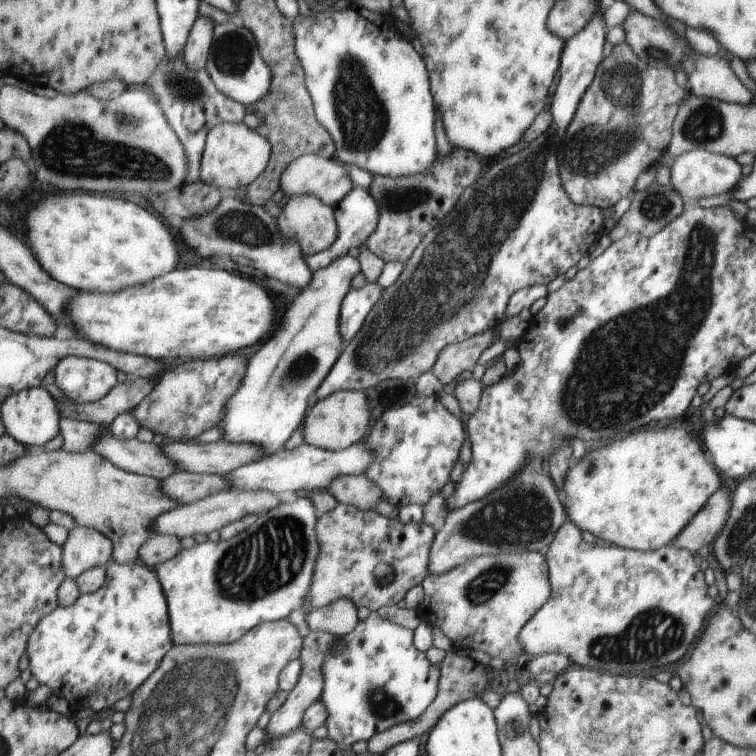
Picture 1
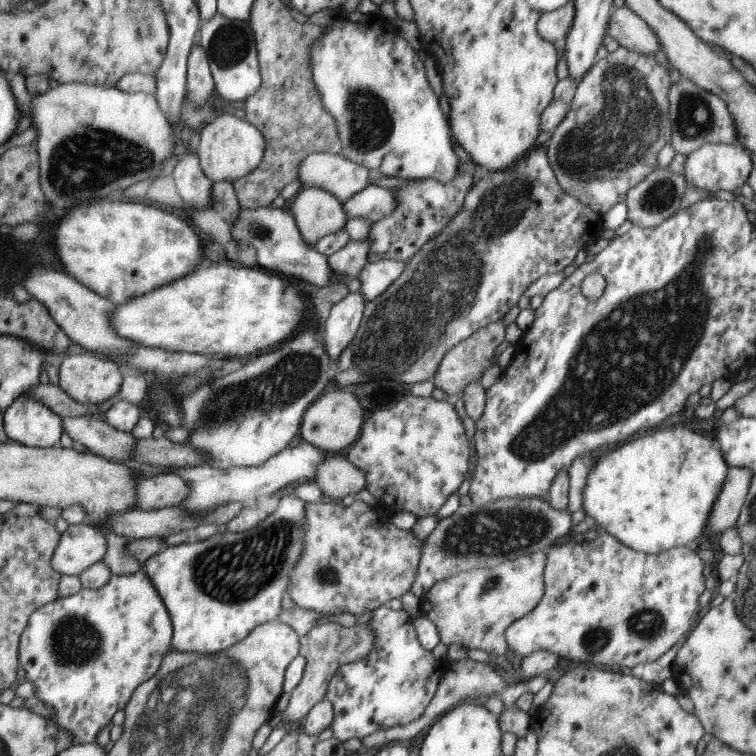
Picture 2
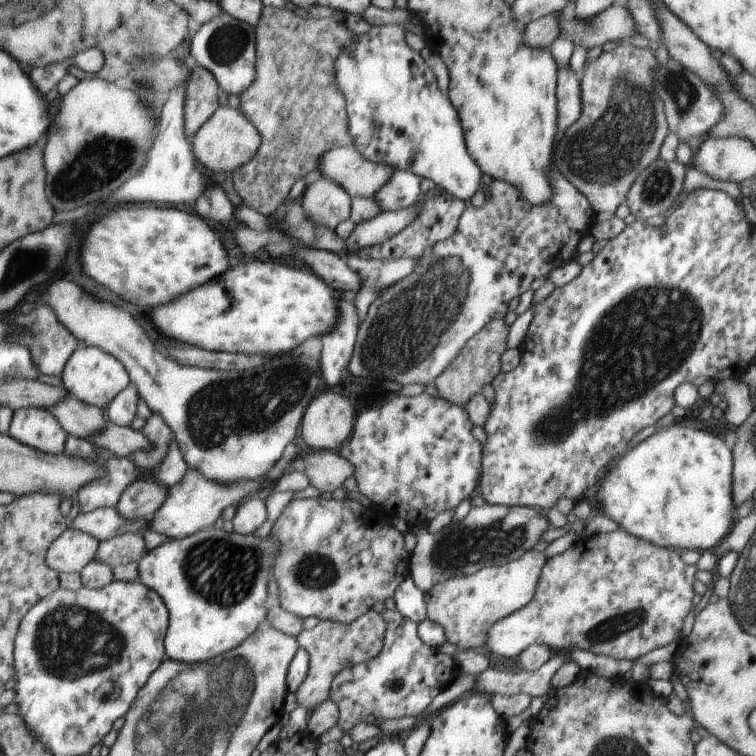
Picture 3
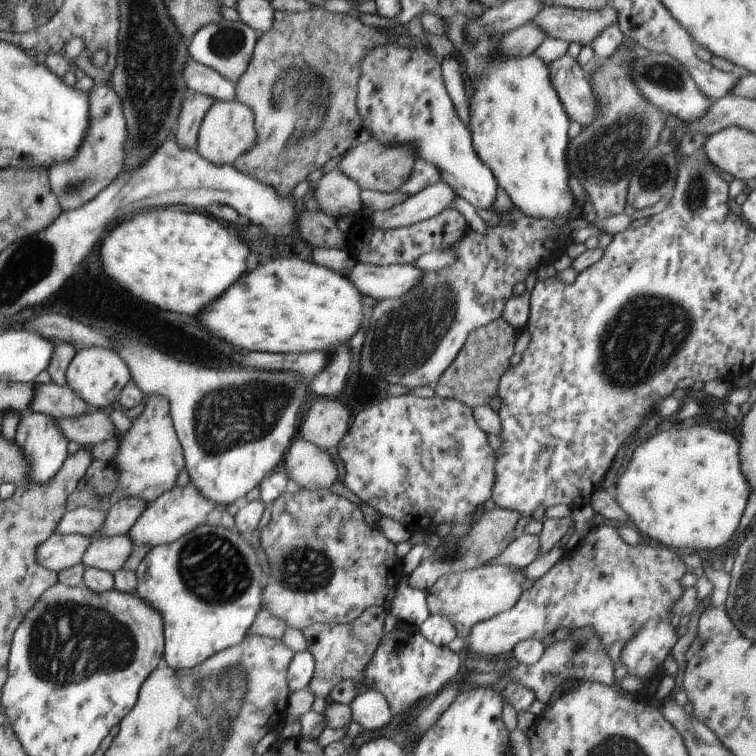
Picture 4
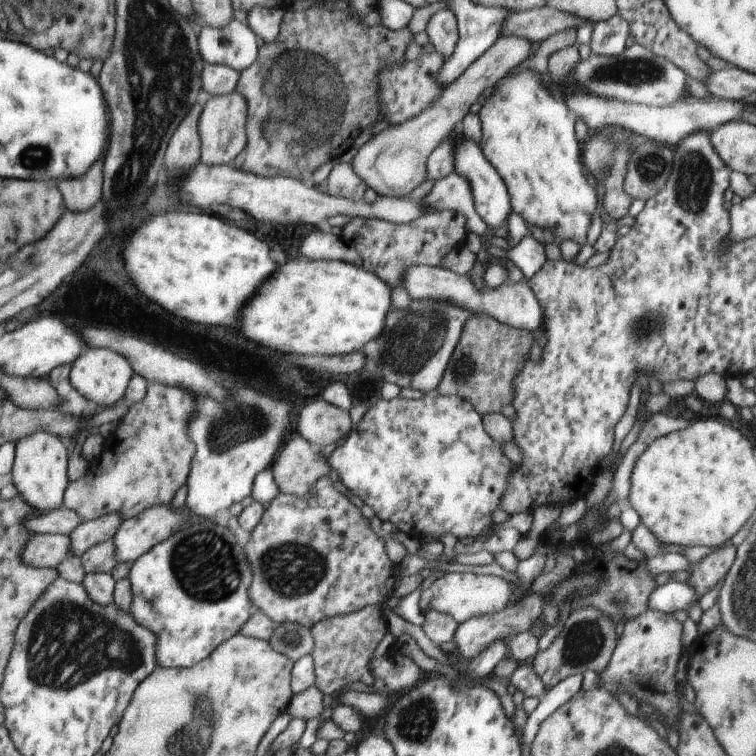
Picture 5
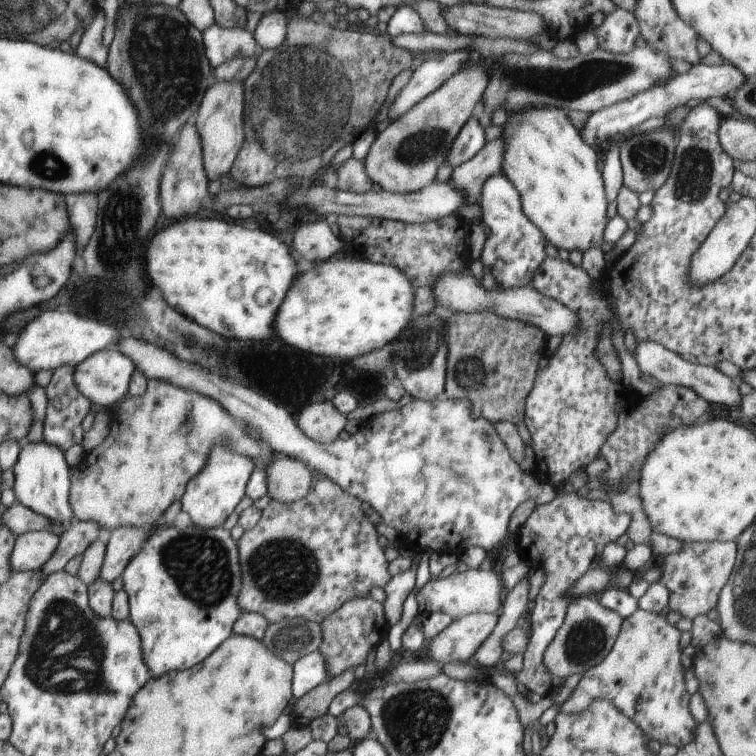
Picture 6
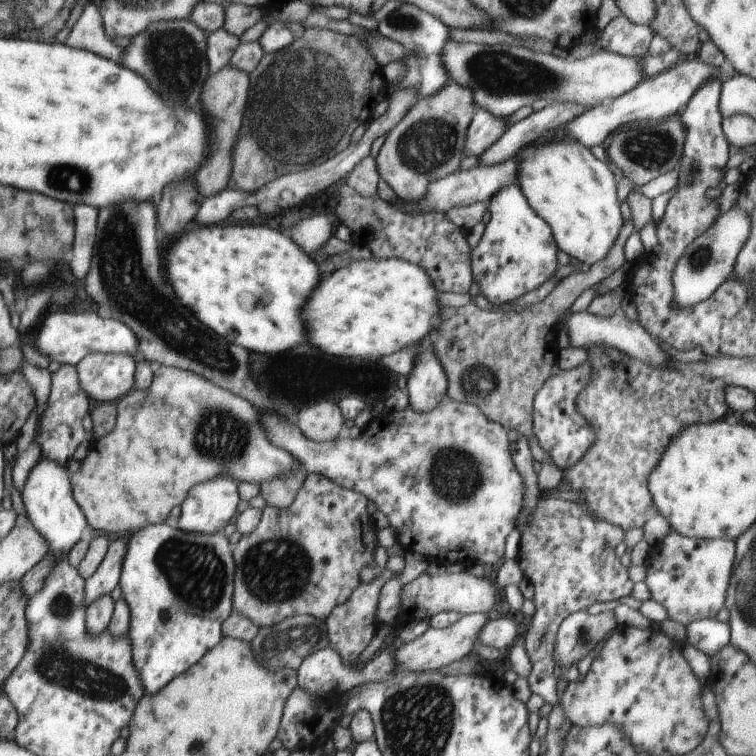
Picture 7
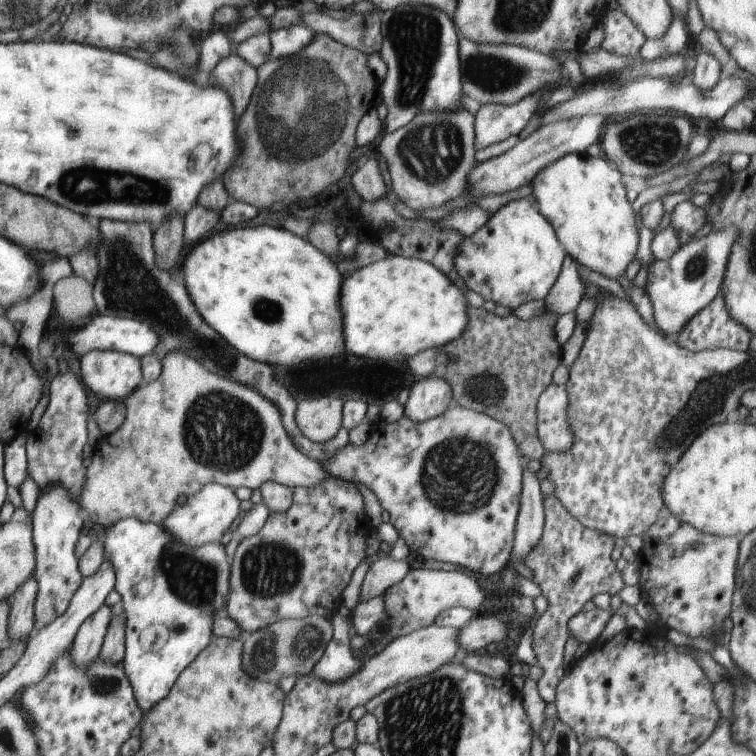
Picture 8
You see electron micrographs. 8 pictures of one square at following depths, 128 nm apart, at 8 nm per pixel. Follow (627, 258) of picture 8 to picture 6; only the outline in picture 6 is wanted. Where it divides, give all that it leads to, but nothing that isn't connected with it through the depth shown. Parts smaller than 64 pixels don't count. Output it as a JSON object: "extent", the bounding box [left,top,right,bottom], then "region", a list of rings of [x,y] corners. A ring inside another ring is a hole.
{"extent":[500,107,608,252],"region":[[[532,107],[525,111],[508,112],[508,121],[504,124],[504,134],[500,136],[504,140],[504,160],[502,170],[506,178],[518,190],[521,207],[524,216],[542,230],[542,234],[556,248],[578,250],[586,252],[592,246],[601,246],[604,241],[604,228],[606,228],[608,214],[608,199],[604,186],[602,172],[598,170],[598,154],[594,148],[584,142],[579,131],[574,127],[566,110],[561,107]]]}

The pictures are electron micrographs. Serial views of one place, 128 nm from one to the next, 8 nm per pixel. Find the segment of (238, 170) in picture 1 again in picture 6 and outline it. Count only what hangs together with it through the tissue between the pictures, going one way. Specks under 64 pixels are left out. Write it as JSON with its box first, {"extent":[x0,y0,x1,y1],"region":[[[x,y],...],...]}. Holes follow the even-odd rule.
{"extent":[193,82,245,180],"region":[[[215,82],[206,90],[204,98],[200,103],[197,115],[193,122],[200,134],[202,142],[203,166],[207,180],[216,180],[224,174],[231,172],[235,164],[238,152],[242,150],[245,141],[245,130],[243,129],[243,112],[245,105],[245,92],[242,83],[237,82]]]}

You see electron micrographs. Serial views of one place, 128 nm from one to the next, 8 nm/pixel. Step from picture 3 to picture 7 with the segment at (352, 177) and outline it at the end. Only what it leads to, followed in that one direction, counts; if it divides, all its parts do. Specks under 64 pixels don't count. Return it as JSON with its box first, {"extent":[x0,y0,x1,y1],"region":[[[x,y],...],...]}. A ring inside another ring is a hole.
{"extent":[376,82,475,205],"region":[[[450,82],[450,84],[446,84],[443,90],[440,90],[436,95],[432,97],[421,99],[416,102],[416,104],[409,110],[409,112],[402,118],[402,121],[388,132],[385,138],[382,139],[380,145],[380,151],[378,152],[378,156],[376,157],[377,168],[379,171],[379,176],[384,179],[392,189],[394,189],[397,196],[402,201],[409,201],[414,205],[418,205],[426,196],[429,185],[432,182],[438,181],[439,179],[445,178],[446,176],[456,173],[461,168],[461,163],[464,155],[465,141],[467,136],[468,128],[470,127],[472,118],[474,117],[474,109],[475,103],[473,102],[472,92],[467,87],[459,86],[456,82]]]}

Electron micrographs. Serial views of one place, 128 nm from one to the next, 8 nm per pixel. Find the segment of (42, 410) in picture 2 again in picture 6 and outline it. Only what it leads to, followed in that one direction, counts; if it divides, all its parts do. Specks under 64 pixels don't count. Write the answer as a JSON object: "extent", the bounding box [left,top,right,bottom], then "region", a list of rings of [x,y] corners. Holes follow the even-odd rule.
{"extent":[13,442,75,535],"region":[[[28,442],[21,445],[21,450],[16,464],[13,466],[14,486],[16,500],[50,520],[50,531],[61,535],[64,530],[68,530],[70,524],[75,520],[74,507],[71,505],[70,492],[70,472],[68,464],[64,460],[62,450],[51,443]]]}

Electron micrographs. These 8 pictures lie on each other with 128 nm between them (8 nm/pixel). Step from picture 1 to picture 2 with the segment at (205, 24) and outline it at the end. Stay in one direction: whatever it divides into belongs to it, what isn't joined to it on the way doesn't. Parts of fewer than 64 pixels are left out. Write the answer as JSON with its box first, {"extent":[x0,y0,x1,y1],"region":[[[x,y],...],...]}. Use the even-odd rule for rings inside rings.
{"extent":[186,43,215,106],"region":[[[197,43],[188,56],[186,86],[188,98],[196,106],[206,104],[210,100],[210,96],[215,92],[214,79],[210,72],[204,48]]]}

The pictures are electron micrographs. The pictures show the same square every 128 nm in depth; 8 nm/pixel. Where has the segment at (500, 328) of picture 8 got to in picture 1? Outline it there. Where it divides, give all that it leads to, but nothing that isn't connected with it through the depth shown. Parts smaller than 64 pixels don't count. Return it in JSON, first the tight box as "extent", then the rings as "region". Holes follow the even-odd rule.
{"extent":[431,327,498,385],"region":[[[494,327],[482,334],[476,334],[459,343],[445,346],[436,358],[436,364],[431,371],[440,379],[443,385],[449,384],[462,372],[472,370],[477,364],[480,354],[492,345],[492,340],[498,336]]]}

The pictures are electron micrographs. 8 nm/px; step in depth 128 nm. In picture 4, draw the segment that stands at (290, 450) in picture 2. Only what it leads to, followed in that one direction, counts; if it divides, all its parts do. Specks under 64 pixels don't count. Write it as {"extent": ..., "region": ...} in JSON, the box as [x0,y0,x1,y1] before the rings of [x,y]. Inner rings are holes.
{"extent":[127,482,221,548],"region":[[[188,482],[186,486],[176,485],[175,489],[168,490],[161,494],[156,500],[148,503],[146,510],[142,512],[142,516],[136,520],[136,524],[127,532],[132,542],[136,544],[136,548],[140,546],[156,546],[176,542],[188,532],[192,532],[194,528],[206,524],[208,515],[215,509],[221,507],[202,495],[202,492]]]}

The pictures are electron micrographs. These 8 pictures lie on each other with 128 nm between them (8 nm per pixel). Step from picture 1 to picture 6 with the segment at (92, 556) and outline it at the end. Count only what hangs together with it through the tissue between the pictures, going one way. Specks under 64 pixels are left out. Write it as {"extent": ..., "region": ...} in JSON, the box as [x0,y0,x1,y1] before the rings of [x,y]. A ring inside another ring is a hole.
{"extent":[11,531,59,572],"region":[[[54,531],[25,532],[14,542],[11,568],[16,572],[42,569],[56,552],[59,535]]]}

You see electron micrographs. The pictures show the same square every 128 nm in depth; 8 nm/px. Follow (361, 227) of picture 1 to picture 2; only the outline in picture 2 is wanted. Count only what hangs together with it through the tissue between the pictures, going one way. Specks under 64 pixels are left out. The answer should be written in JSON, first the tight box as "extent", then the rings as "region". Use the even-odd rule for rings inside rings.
{"extent":[342,183,396,225],"region":[[[370,183],[364,190],[360,190],[350,200],[342,203],[342,208],[346,212],[347,220],[362,218],[373,225],[386,218],[388,214],[392,214],[392,210],[396,208],[396,194],[392,189]]]}

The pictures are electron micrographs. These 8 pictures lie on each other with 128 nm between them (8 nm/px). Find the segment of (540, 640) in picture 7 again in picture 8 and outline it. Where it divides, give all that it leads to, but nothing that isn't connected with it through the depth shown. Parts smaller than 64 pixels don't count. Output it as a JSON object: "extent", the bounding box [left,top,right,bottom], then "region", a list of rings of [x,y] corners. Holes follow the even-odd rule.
{"extent":[524,495,626,705],"region":[[[556,495],[543,498],[544,505],[544,530],[540,536],[540,542],[530,550],[530,554],[524,558],[524,564],[532,571],[533,578],[530,579],[542,592],[548,601],[547,610],[539,617],[533,629],[532,648],[537,659],[536,665],[543,670],[543,676],[537,682],[539,695],[546,705],[555,704],[557,686],[564,676],[564,646],[570,636],[568,630],[568,620],[582,610],[582,606],[592,600],[598,594],[609,594],[611,597],[618,594],[626,584],[623,582],[621,573],[616,568],[616,562],[612,560],[610,554],[614,550],[615,539],[608,536],[606,532],[586,528],[579,520],[576,520],[566,510]]]}

